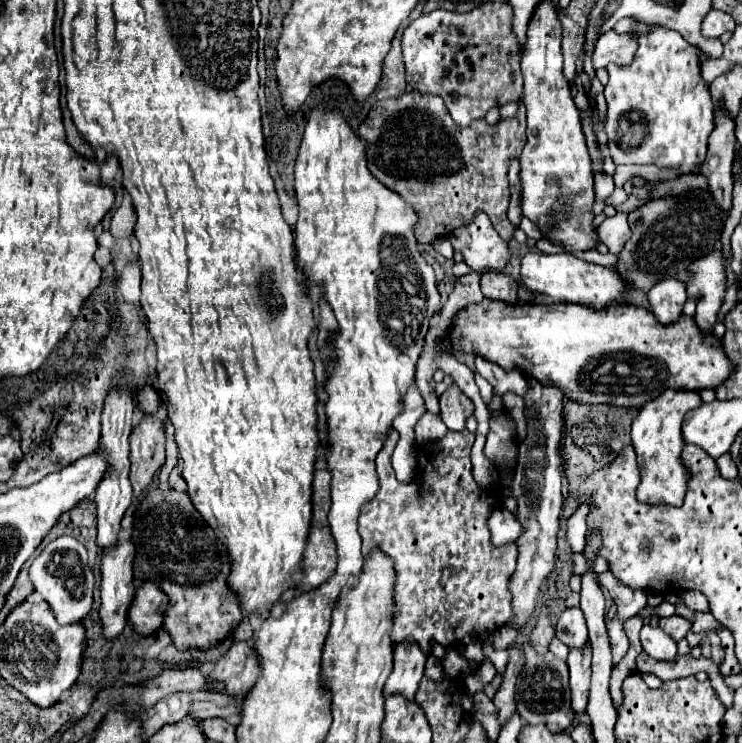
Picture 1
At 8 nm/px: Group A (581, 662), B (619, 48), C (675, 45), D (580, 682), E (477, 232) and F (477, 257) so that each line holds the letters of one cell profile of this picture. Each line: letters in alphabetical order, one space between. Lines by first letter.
A D
B
C
E F

